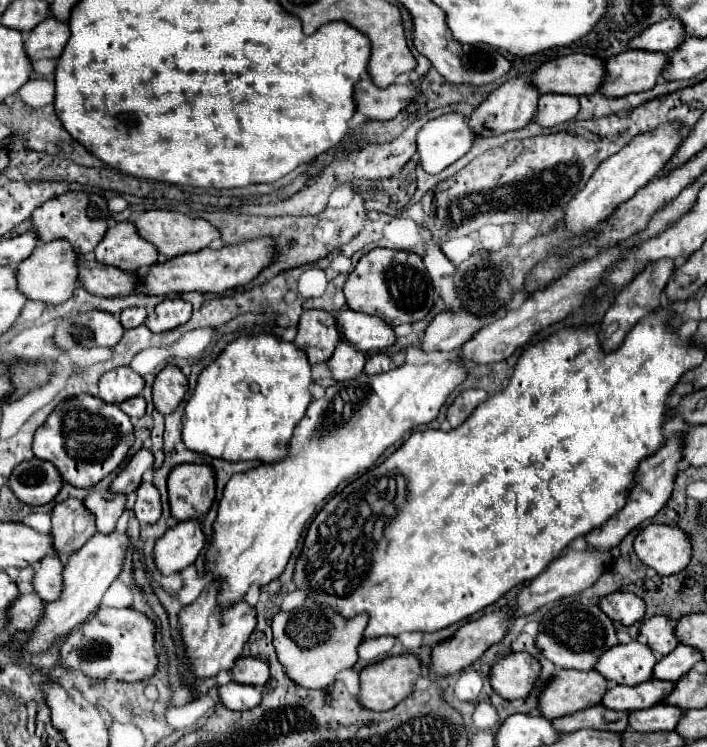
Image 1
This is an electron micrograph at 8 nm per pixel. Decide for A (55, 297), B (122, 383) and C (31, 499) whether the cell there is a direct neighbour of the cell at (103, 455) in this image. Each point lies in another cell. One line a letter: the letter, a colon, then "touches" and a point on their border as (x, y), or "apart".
A: apart
B: touches (106, 402)
C: touches (53, 465)

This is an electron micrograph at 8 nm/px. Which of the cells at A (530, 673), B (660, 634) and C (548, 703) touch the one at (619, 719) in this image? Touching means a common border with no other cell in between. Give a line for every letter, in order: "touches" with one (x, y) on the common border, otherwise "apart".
A: apart
B: apart
C: touches (576, 711)

